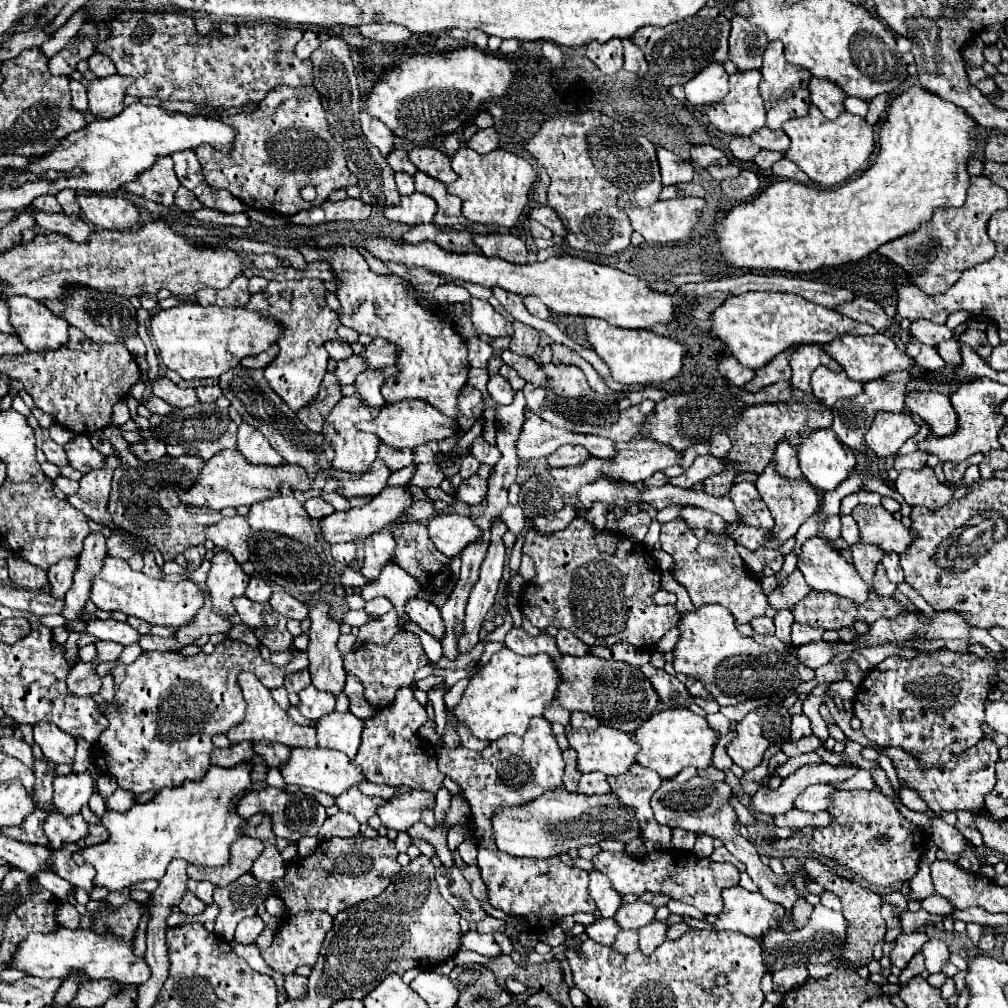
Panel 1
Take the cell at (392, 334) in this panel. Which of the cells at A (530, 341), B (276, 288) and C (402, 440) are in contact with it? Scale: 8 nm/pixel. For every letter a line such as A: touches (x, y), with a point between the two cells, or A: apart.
A: apart
B: touches (338, 318)
C: touches (425, 402)

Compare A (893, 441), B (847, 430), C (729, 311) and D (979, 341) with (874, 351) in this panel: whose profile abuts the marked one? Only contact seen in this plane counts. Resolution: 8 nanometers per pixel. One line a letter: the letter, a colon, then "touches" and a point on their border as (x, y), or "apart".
A: apart
B: touches (891, 373)
C: touches (851, 333)
D: apart

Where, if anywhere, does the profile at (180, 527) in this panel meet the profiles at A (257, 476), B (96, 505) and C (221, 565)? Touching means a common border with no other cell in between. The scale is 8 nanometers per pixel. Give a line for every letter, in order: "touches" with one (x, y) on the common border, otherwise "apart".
A: touches (188, 490)
B: touches (110, 492)
C: apart

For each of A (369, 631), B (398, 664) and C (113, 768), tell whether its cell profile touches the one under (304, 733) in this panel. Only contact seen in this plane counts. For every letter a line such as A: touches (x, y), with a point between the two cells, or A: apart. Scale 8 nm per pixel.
A: apart
B: apart
C: touches (242, 693)

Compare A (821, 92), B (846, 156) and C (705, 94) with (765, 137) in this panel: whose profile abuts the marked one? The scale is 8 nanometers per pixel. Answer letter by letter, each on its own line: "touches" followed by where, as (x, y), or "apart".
A: apart
B: touches (788, 137)
C: apart

